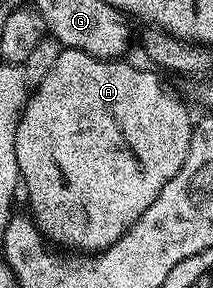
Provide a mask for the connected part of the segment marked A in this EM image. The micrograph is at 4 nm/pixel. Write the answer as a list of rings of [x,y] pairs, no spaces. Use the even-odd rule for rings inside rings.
[[[64,48],[57,64],[53,64],[53,72],[28,97],[17,124],[17,164],[25,190],[27,186],[33,221],[48,243],[71,252],[109,249],[157,200],[161,188],[181,172],[181,164],[189,156],[191,114],[158,78],[160,75],[151,70],[138,70],[127,60],[94,58]]]

